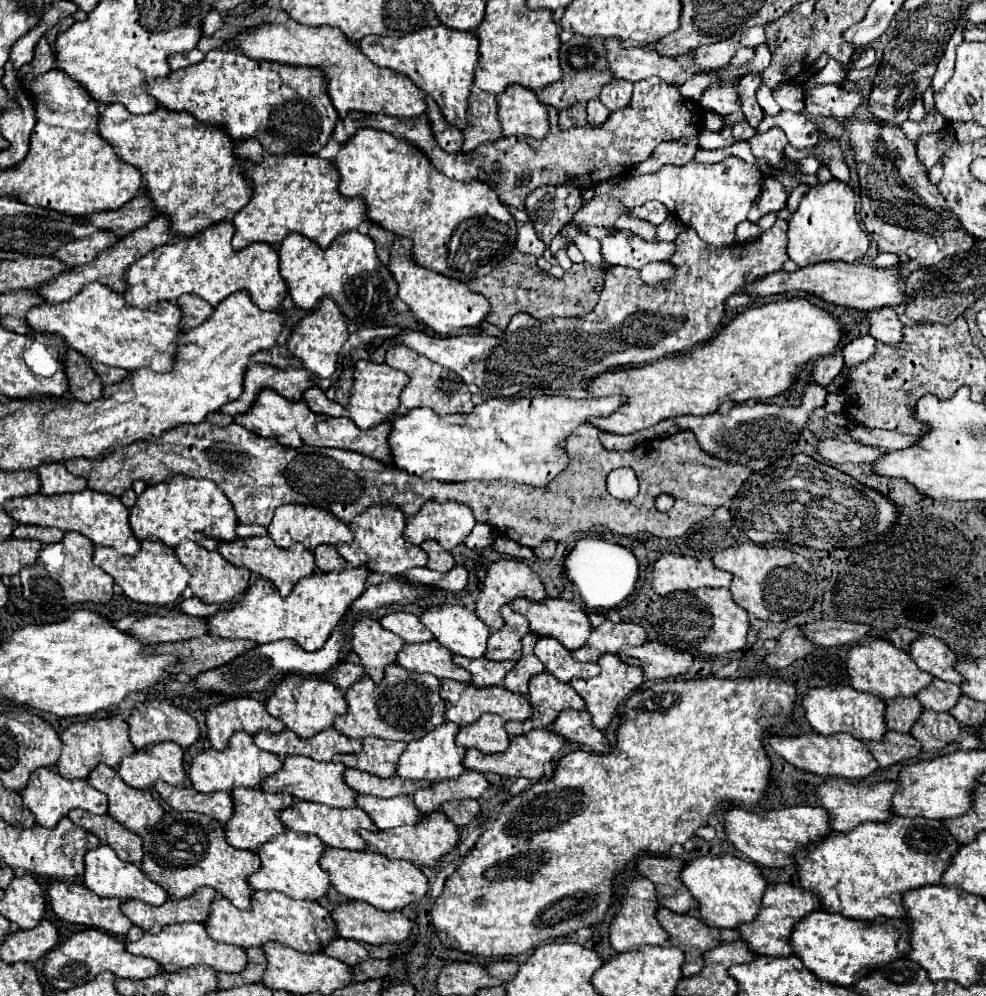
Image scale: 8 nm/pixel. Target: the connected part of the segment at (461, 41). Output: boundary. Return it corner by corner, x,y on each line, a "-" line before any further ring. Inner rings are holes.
436,25
424,27
406,37
368,35
358,45
376,65
408,75
422,91
438,101
448,123
464,129
464,125
468,125
470,87
474,83
474,71
478,65
478,43
478,37
470,31
456,31
448,29
446,25

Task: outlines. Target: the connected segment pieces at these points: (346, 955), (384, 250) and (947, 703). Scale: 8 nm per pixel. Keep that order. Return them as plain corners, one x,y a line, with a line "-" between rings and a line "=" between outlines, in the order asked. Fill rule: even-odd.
336,939
336,941
332,941
332,945
328,945
328,949
324,949
324,953
340,959
342,963
352,965
352,967
370,957
368,949
362,943
352,941
352,939
=
370,223
368,225
368,235
376,241
376,253
380,257
380,261
384,261
384,265
388,263
388,257
390,257
390,247
392,247
392,241
398,239
396,233
380,227
378,223
=
934,679
934,683
930,687
926,687
924,691
920,691
916,695
916,699
922,703
922,707
930,709
930,711
950,711
960,697
962,697
962,693
960,693
958,685
946,683
940,679

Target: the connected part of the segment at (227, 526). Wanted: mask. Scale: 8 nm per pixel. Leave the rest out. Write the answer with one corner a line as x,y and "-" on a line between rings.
174,475
164,483
146,487
130,509
130,525
140,541
156,537
166,545
176,547
182,539
190,539
208,551
216,551
220,543
236,539
238,521
232,503
216,485
212,485
212,481

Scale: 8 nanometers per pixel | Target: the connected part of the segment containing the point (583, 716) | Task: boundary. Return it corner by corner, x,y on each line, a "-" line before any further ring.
566,709
564,713
558,715
558,719
554,721
552,729
556,733
564,735
568,741
576,741
580,745
592,747
592,751
604,753
604,751
610,749
610,743
604,737
604,733
598,731
592,725
592,715
588,711
572,711
572,709

